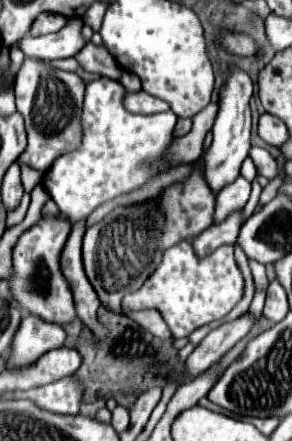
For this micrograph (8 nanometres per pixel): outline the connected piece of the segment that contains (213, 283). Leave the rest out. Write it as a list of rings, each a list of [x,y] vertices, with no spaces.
[[[181,241],[181,243],[173,245],[171,249],[167,249],[163,253],[163,261],[155,269],[155,273],[141,285],[141,289],[137,289],[135,293],[127,293],[123,297],[121,305],[127,307],[127,309],[157,309],[163,315],[165,323],[169,325],[169,329],[175,337],[187,337],[197,327],[207,325],[215,319],[223,319],[237,305],[241,295],[243,295],[243,277],[241,277],[241,271],[237,269],[237,265],[235,265],[233,247],[219,247],[215,253],[199,259],[193,253],[191,243]]]

